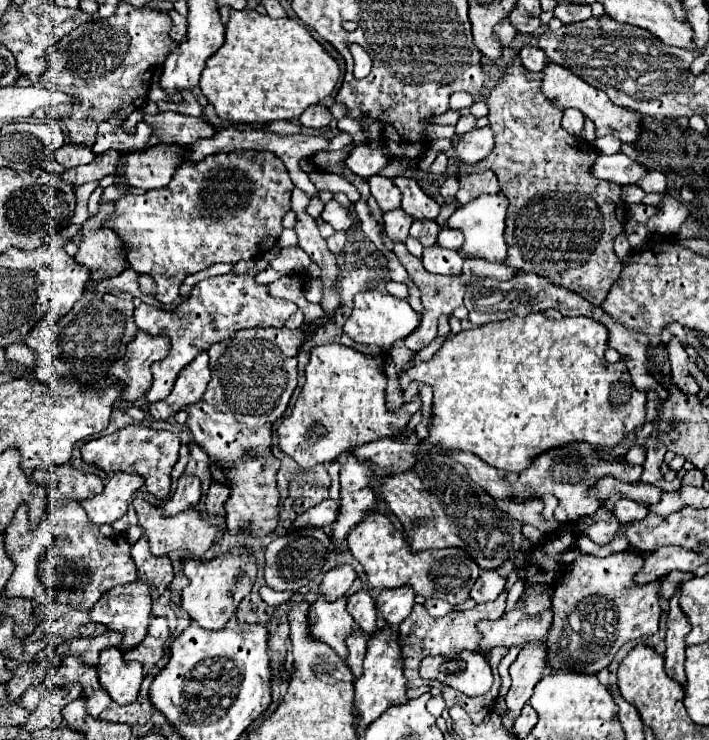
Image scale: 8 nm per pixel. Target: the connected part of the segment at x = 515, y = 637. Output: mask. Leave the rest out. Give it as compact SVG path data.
M522 601L496 621L478 621L476 629L482 635L480 649L494 647L518 647L524 649L526 643L538 643L546 637L548 625L552 623L552 609L546 609L540 617L528 617L522 613Z

